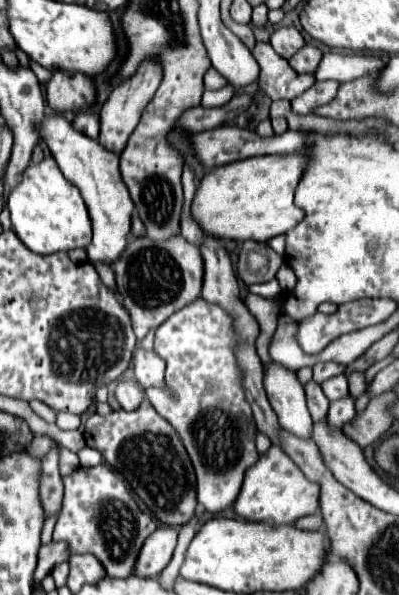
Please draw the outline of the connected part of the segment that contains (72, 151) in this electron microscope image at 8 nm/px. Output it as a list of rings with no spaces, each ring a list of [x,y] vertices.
[[[57,111],[45,113],[41,123],[35,125],[35,131],[39,133],[39,139],[49,147],[61,173],[79,187],[85,199],[93,223],[93,241],[87,247],[89,261],[105,261],[111,265],[121,255],[121,249],[125,249],[125,241],[131,231],[131,213],[135,209],[119,175],[119,155],[109,153],[99,141],[79,133],[65,119],[65,115]]]

